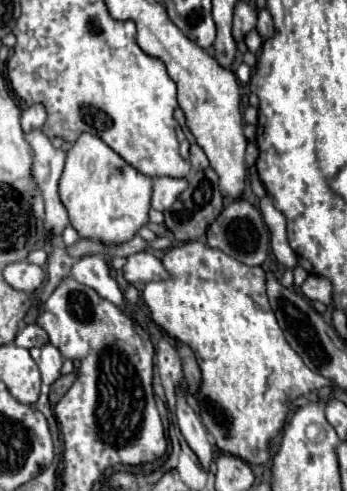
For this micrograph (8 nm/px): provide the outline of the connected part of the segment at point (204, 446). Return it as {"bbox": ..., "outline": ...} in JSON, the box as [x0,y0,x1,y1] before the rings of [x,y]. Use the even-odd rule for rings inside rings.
{"bbox":[177,388,213,472],"outline":[[[179,388],[179,394],[177,394],[177,422],[179,422],[179,430],[181,430],[183,438],[185,438],[185,442],[197,454],[203,470],[209,472],[209,464],[213,460],[209,434],[203,428],[199,416],[185,402],[185,388]]]}

